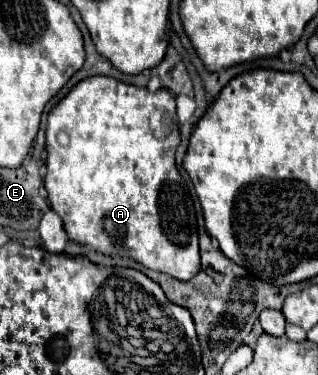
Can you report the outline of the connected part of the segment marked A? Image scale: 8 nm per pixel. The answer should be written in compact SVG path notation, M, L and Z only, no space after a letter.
M109 76L81 80L51 108L47 118L45 190L73 242L87 244L101 254L129 256L177 280L191 280L201 266L197 218L191 194L175 166L175 150L181 138L173 116L173 98L165 88L151 92Z

